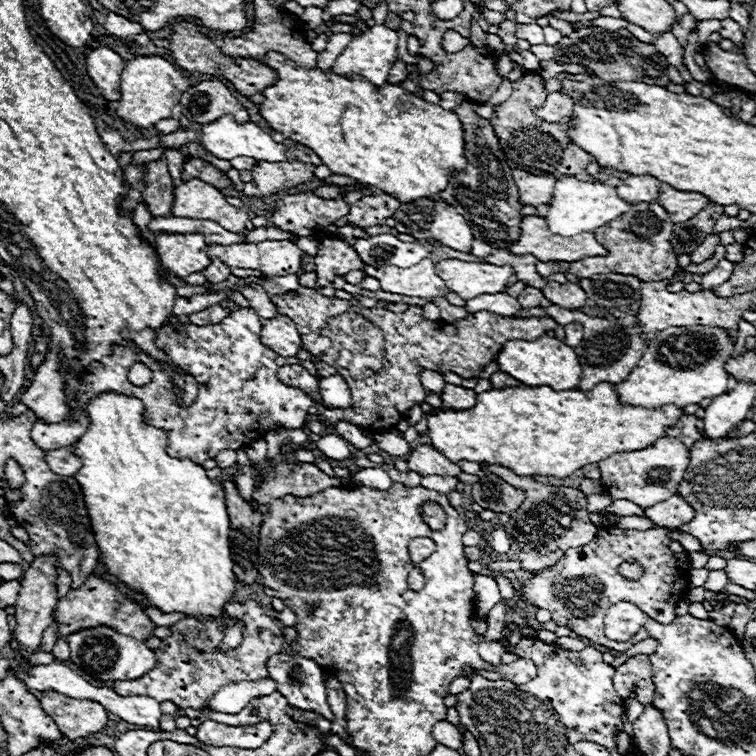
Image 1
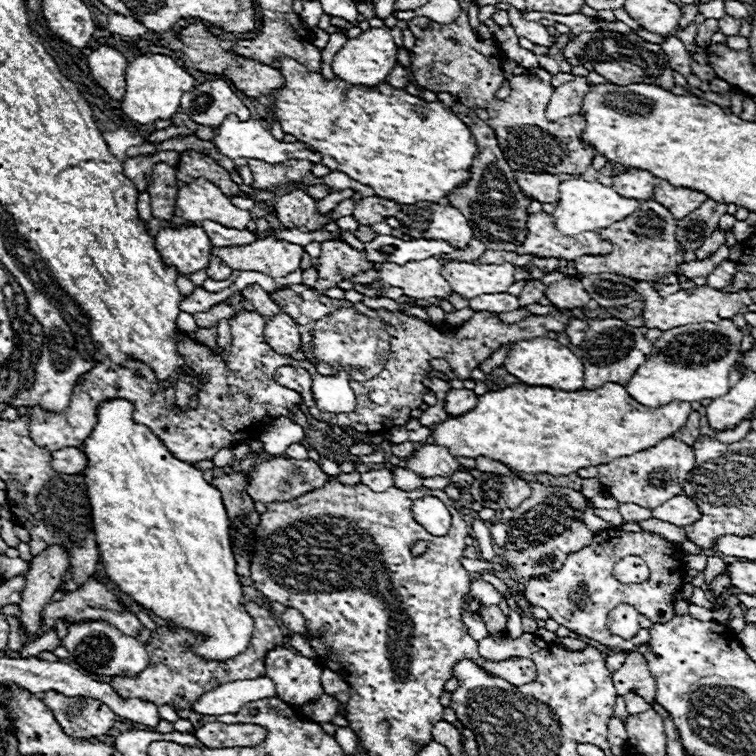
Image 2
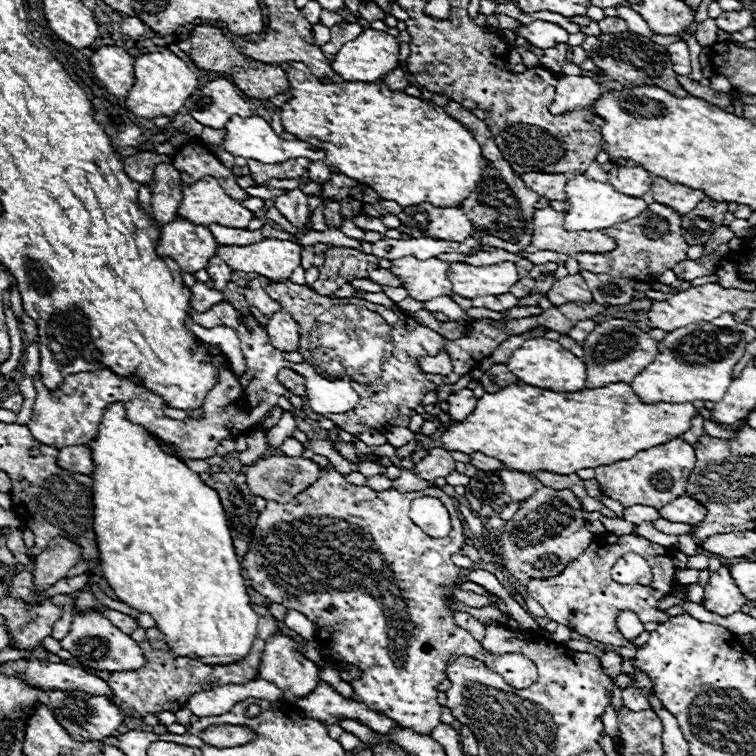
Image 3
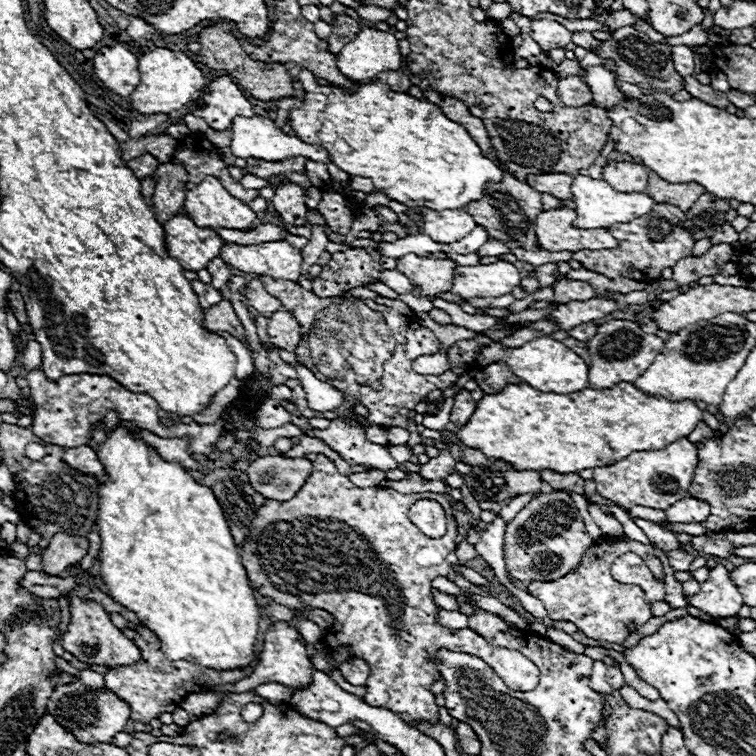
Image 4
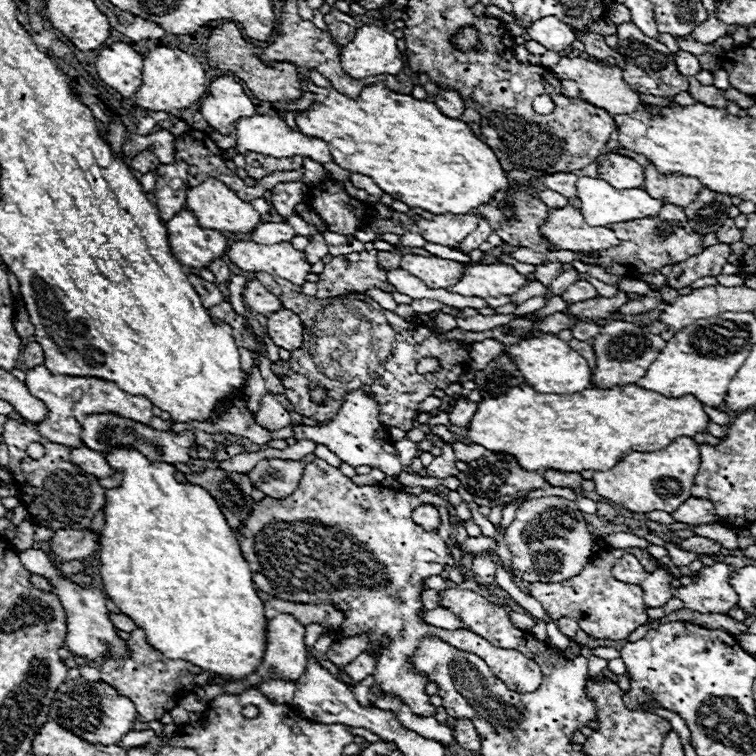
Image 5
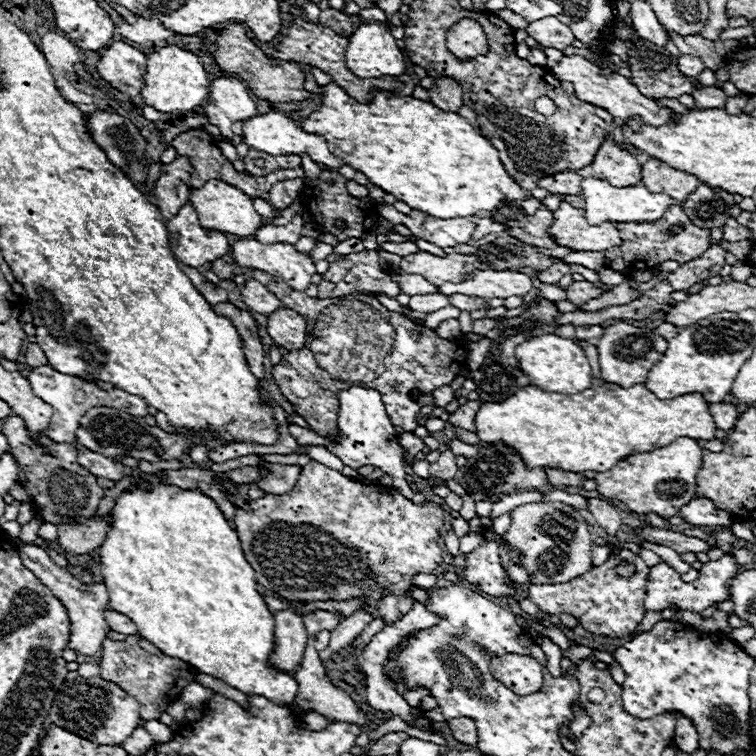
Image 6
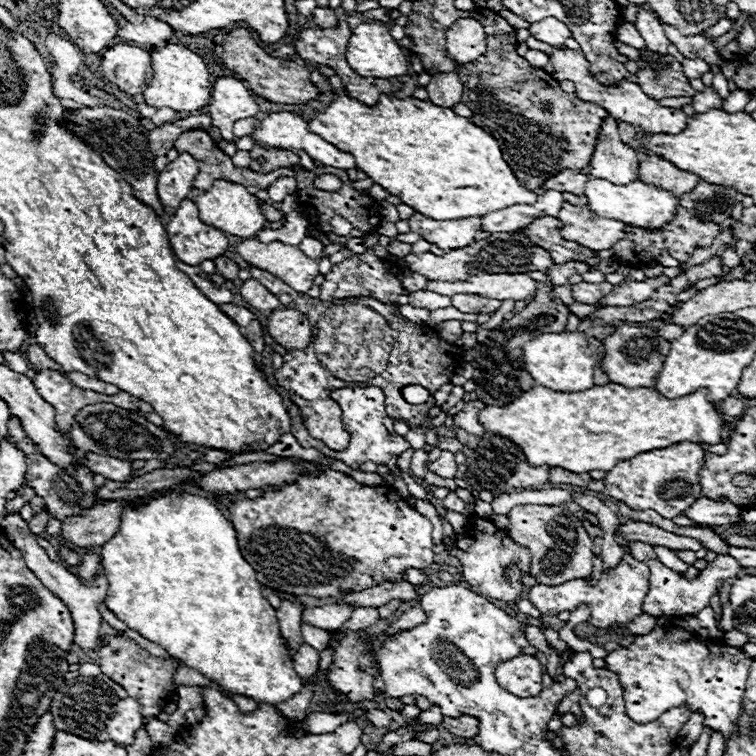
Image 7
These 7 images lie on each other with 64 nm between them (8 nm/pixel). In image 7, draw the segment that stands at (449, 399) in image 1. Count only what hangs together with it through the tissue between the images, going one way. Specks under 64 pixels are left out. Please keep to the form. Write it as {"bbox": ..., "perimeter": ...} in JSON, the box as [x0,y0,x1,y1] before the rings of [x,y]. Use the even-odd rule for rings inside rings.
{"bbox":[452,400,484,436],"perimeter":[[[470,400],[470,402],[466,402],[464,408],[462,408],[456,416],[452,416],[454,426],[466,430],[468,434],[484,436],[484,428],[482,428],[480,422],[478,422],[478,414],[480,414],[482,408],[484,408],[484,402],[480,402],[480,400]]]}

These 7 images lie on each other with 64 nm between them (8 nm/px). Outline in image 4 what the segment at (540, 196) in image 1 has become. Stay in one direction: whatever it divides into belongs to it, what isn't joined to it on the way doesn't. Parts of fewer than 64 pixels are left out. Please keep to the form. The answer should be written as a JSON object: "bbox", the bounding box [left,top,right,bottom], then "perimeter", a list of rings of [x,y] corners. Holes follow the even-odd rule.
{"bbox":[526,174,572,200],"perimeter":[[[534,174],[534,176],[528,176],[526,182],[542,194],[548,192],[560,200],[572,198],[572,192],[570,192],[572,176],[568,176],[568,174]]]}

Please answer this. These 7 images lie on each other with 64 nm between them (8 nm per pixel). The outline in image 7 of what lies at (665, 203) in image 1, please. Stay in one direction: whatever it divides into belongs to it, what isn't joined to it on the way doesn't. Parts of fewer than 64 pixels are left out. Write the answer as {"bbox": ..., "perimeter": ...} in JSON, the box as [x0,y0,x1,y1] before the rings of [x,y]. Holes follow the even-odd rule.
{"bbox":[640,154,700,196],"perimeter":[[[652,154],[648,156],[646,162],[640,162],[640,180],[646,184],[654,184],[656,188],[660,186],[662,190],[670,190],[672,194],[680,196],[696,188],[700,178],[696,174],[682,172],[674,164]]]}

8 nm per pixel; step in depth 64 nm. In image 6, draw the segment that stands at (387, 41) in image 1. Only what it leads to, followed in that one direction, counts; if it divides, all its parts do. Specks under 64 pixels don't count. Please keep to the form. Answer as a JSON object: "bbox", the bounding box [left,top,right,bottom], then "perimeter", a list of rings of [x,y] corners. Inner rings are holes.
{"bbox":[344,24,406,78],"perimeter":[[[362,24],[354,30],[354,34],[350,36],[350,42],[346,46],[344,52],[344,62],[346,68],[352,74],[358,74],[358,78],[380,78],[380,76],[400,76],[406,70],[406,62],[404,62],[404,54],[402,50],[396,46],[396,38],[390,34],[388,26],[380,26],[380,24]]]}

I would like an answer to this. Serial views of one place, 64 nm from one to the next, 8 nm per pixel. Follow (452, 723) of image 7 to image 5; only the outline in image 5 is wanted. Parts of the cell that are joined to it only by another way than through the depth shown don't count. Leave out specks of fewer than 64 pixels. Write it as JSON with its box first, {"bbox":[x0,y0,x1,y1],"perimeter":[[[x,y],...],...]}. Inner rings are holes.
{"bbox":[454,720,480,752],"perimeter":[[[456,720],[454,724],[454,740],[468,752],[478,752],[480,750],[480,738],[474,730],[474,724],[470,720]]]}

